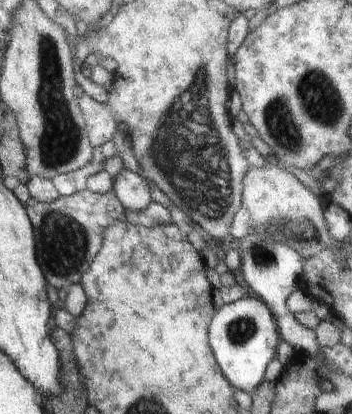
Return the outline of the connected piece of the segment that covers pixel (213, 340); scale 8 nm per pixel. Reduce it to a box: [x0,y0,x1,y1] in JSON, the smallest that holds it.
[208,294,280,395]

